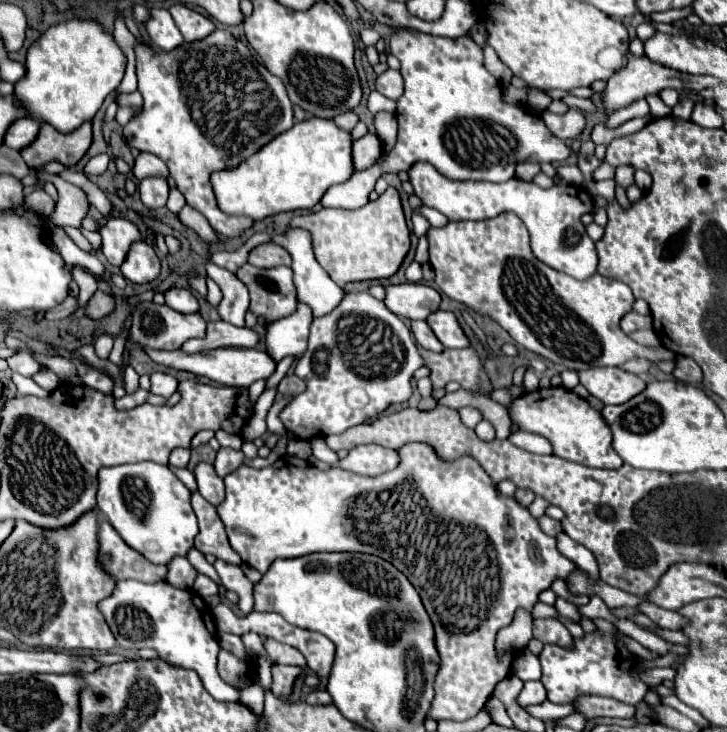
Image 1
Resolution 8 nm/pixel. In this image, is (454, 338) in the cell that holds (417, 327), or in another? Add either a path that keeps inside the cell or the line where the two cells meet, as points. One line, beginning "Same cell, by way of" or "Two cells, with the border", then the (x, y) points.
Two cells, with the border (426, 320), (433, 334), (435, 334), (439, 342), (446, 349)

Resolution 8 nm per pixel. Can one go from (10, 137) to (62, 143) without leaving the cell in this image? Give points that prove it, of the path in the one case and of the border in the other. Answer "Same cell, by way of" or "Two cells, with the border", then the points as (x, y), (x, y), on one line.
Two cells, with the border (20, 151), (23, 150), (25, 146), (29, 146), (29, 144), (32, 144), (33, 140), (36, 140), (41, 124)

